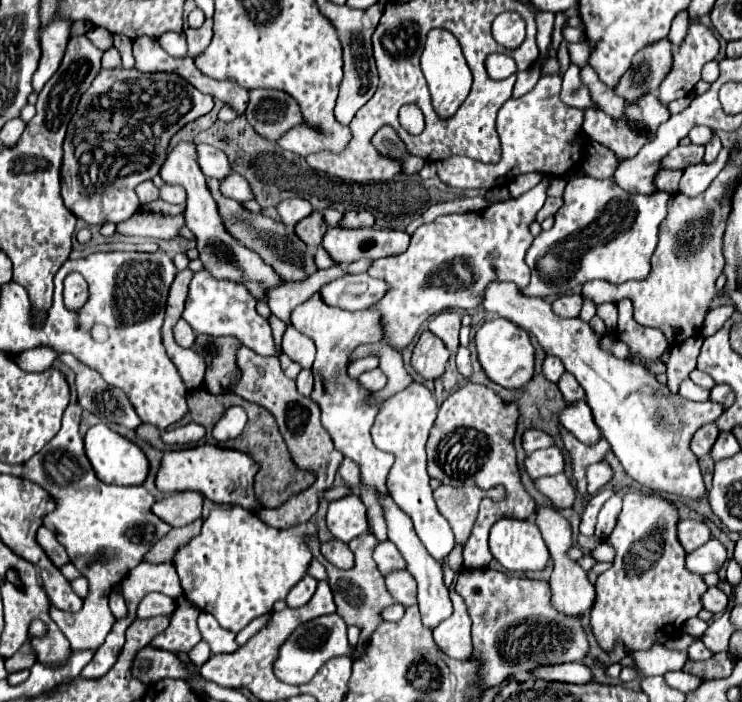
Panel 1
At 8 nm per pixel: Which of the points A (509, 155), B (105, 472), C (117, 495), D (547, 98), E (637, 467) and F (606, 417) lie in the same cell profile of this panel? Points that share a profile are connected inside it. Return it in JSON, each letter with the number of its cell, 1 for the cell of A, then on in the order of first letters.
{"A":1,"B":2,"C":3,"D":1,"E":4,"F":4}

